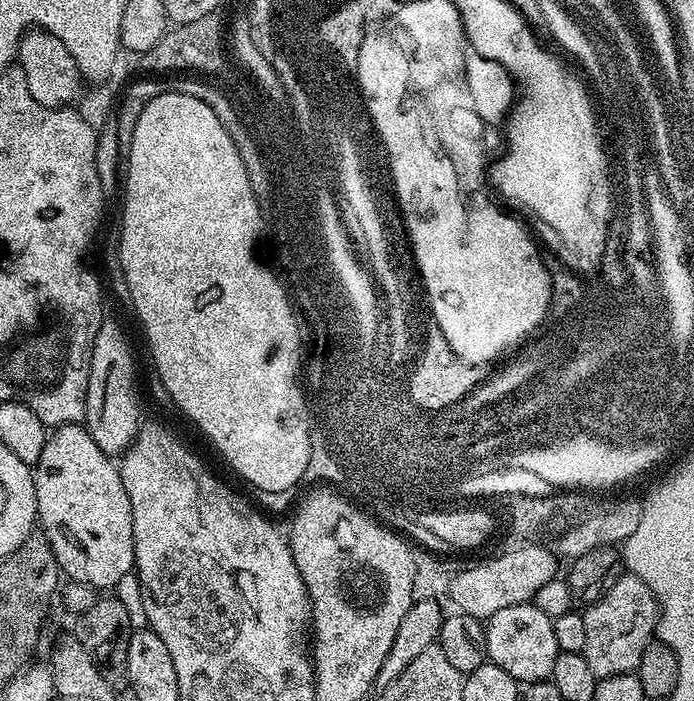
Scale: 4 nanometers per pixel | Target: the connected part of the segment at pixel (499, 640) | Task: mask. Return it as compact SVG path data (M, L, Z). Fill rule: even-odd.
M535 603L506 606L498 614L489 616L486 621L488 630L488 659L497 664L510 678L521 685L547 680L552 675L554 658L559 654L558 638L554 638L553 617L542 614Z

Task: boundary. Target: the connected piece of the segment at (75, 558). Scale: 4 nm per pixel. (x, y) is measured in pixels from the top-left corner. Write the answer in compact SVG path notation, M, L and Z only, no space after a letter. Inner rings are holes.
M83 423L63 424L42 446L42 458L38 458L34 466L34 475L38 524L54 550L61 573L68 580L86 582L97 590L115 589L119 580L136 567L130 498L126 498L126 486L122 486L117 461L105 454L94 438L90 438Z

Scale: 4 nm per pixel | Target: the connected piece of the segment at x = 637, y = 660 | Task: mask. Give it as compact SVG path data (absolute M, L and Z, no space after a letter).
M622 574L614 582L614 586L607 588L594 604L589 604L582 612L586 622L586 646L582 655L586 658L590 670L594 670L597 680L605 680L614 674L626 674L636 672L642 662L642 654L646 646L653 643L658 632L658 621L660 618L660 606L656 603L654 594L642 582L640 577L631 574Z

